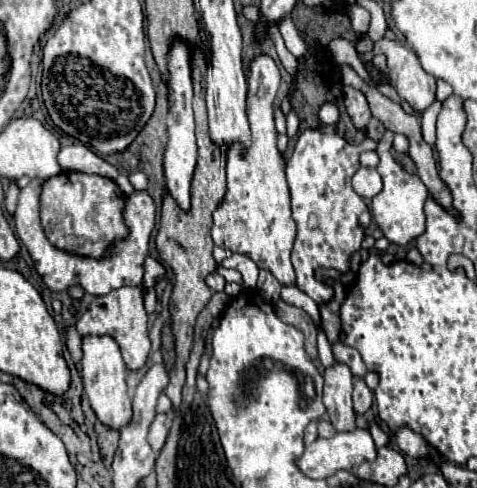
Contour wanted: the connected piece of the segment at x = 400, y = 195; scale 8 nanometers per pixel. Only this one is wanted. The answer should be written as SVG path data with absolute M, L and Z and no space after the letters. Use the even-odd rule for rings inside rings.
M385 133L383 139L379 141L377 155L379 155L379 165L377 173L383 179L383 191L373 197L371 201L371 215L373 221L381 227L383 235L395 243L395 245L407 245L415 241L423 231L425 231L425 201L429 197L429 191L425 191L425 185L421 183L419 175L407 173L393 157L391 157L391 145L393 145L393 133Z

